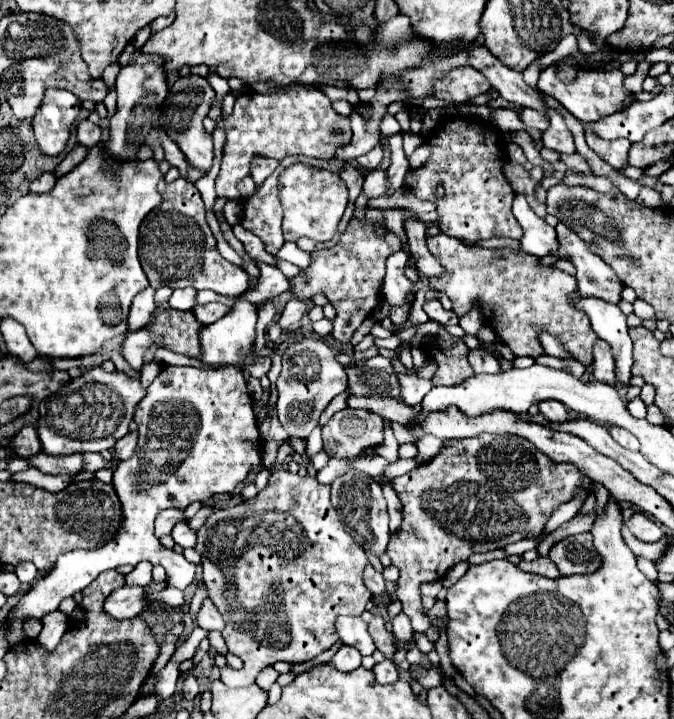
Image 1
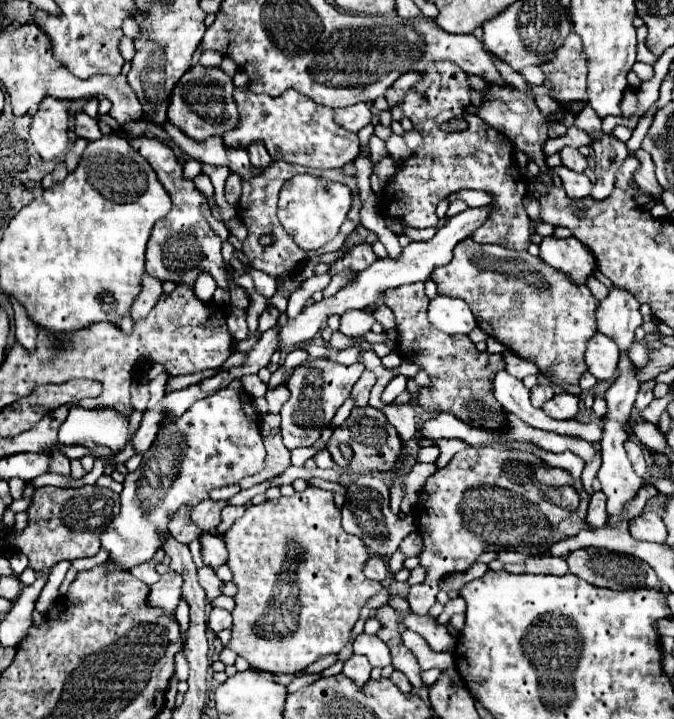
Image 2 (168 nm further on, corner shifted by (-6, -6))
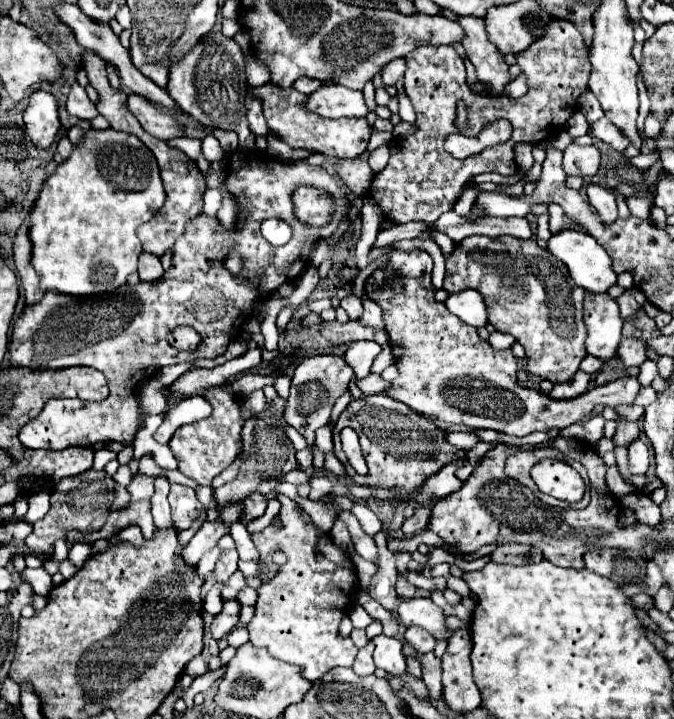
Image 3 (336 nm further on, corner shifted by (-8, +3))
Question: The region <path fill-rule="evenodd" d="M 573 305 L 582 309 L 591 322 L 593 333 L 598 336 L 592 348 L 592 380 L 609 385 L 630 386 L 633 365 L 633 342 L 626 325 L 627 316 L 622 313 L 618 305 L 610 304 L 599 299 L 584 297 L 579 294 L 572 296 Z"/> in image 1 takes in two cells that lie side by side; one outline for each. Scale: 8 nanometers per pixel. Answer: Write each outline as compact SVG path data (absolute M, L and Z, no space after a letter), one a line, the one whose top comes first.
M572 296L573 305L582 309L591 322L593 333L610 345L615 363L615 385L630 386L633 365L633 342L626 325L627 316L618 305L599 299Z
M597 339L592 348L592 380L615 385L615 363L610 345L605 340Z

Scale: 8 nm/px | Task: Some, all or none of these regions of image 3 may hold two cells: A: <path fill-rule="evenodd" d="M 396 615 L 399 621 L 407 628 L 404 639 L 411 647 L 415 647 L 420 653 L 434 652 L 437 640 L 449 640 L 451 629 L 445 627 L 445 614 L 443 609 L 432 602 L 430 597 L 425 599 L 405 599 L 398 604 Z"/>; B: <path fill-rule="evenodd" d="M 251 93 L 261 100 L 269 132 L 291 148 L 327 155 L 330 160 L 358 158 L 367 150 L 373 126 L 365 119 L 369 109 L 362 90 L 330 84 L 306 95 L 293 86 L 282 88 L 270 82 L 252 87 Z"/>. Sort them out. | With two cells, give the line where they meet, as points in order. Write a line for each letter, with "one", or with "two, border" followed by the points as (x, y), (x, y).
A: two, border (407, 628), (417, 625), (424, 628), (437, 639)
B: two, border (307, 95), (303, 105), (311, 112), (333, 119), (344, 116), (362, 116), (364, 118)

